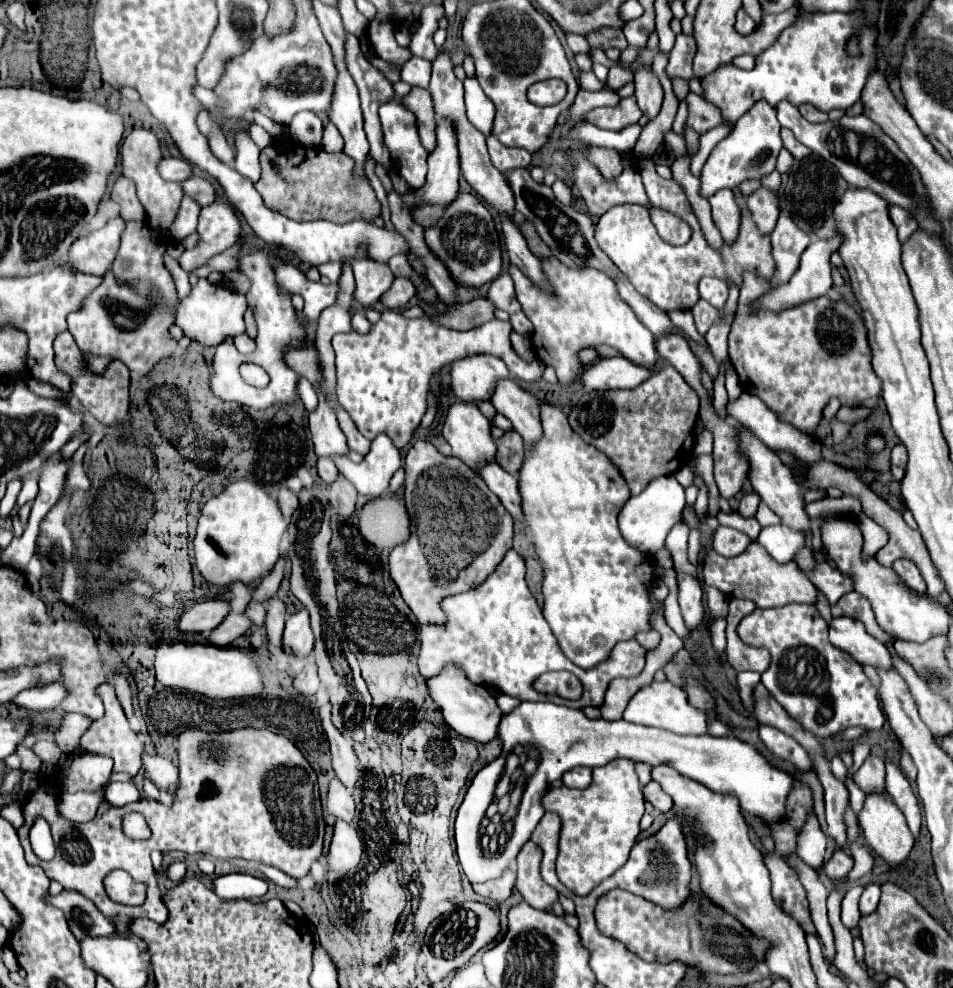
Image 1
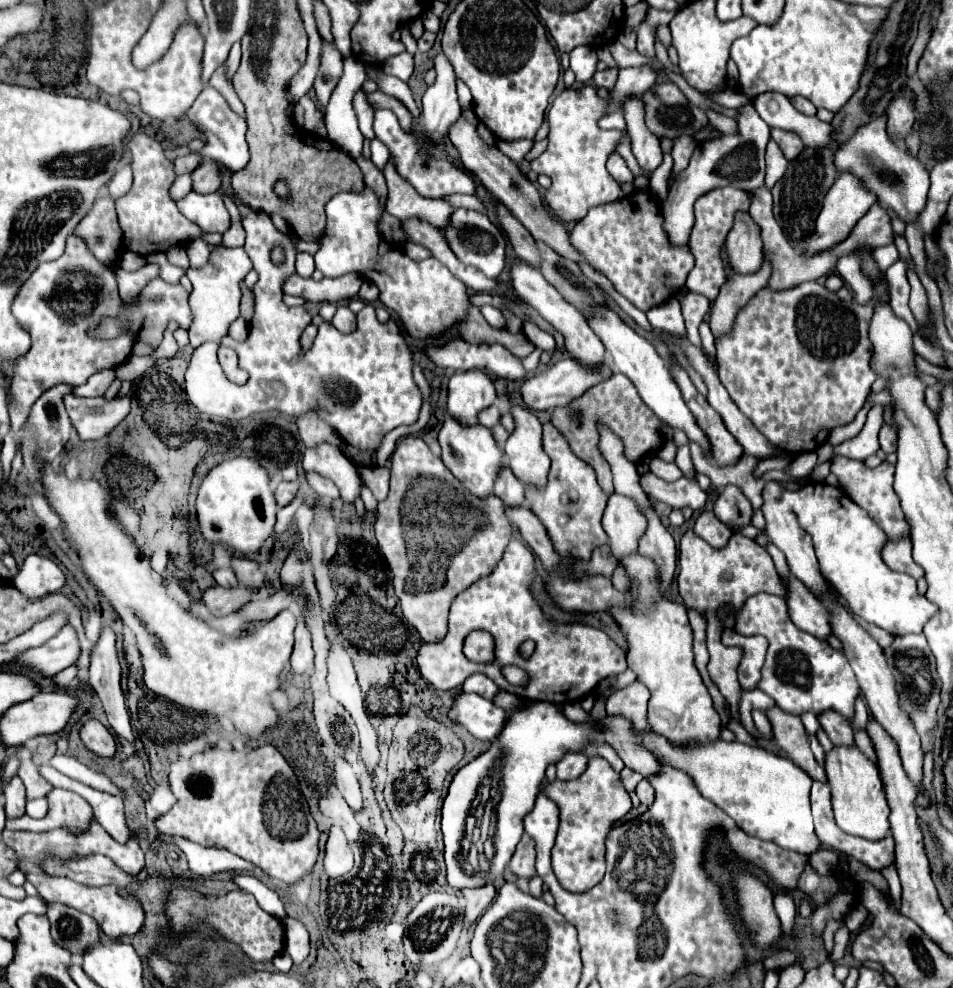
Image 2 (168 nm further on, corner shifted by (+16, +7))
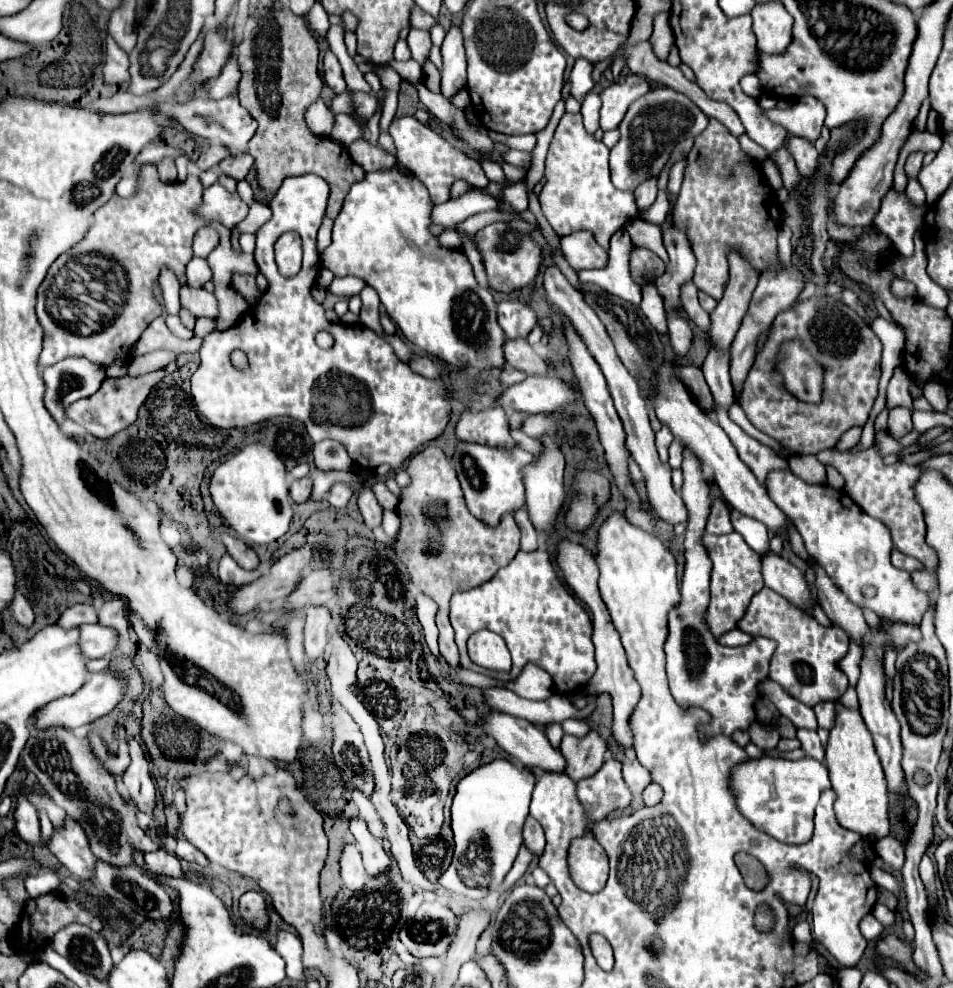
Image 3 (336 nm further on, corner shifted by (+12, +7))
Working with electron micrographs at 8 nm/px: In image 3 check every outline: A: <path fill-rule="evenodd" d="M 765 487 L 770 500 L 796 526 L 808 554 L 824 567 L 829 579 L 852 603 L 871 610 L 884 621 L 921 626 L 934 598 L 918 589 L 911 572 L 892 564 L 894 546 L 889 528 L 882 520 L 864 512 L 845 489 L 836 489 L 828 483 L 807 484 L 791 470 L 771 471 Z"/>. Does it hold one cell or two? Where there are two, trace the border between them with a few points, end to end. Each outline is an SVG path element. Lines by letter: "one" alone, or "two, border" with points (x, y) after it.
A: one

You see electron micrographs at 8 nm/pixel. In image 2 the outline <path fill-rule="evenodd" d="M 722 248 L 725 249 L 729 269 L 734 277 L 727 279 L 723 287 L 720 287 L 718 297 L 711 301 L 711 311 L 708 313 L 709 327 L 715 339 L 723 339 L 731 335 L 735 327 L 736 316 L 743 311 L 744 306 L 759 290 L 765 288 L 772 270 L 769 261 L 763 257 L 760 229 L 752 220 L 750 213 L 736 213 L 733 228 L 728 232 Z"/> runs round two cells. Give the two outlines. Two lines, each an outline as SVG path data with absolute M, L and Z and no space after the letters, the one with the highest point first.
M738 212L722 246L733 275L755 275L762 266L760 229L750 213Z
M767 259L755 275L735 275L720 287L718 297L711 301L709 327L715 339L727 338L735 327L736 316L755 294L765 288L772 267Z

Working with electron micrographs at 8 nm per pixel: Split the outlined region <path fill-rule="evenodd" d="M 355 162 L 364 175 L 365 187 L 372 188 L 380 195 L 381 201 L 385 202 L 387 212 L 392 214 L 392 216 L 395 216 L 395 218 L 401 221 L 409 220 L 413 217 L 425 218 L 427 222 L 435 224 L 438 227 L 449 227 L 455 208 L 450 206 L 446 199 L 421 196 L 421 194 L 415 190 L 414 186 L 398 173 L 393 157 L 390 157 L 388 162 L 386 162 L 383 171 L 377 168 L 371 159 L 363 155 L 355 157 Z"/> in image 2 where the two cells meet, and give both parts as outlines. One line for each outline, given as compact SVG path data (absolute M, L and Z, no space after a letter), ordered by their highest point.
M363 155L355 157L355 162L364 175L365 187L375 190L376 193L380 195L381 201L386 202L387 183L383 171L377 168L371 159Z
M390 157L383 169L387 183L385 207L388 213L401 221L413 217L425 218L438 227L449 227L455 208L446 199L426 198L398 173L395 160Z

